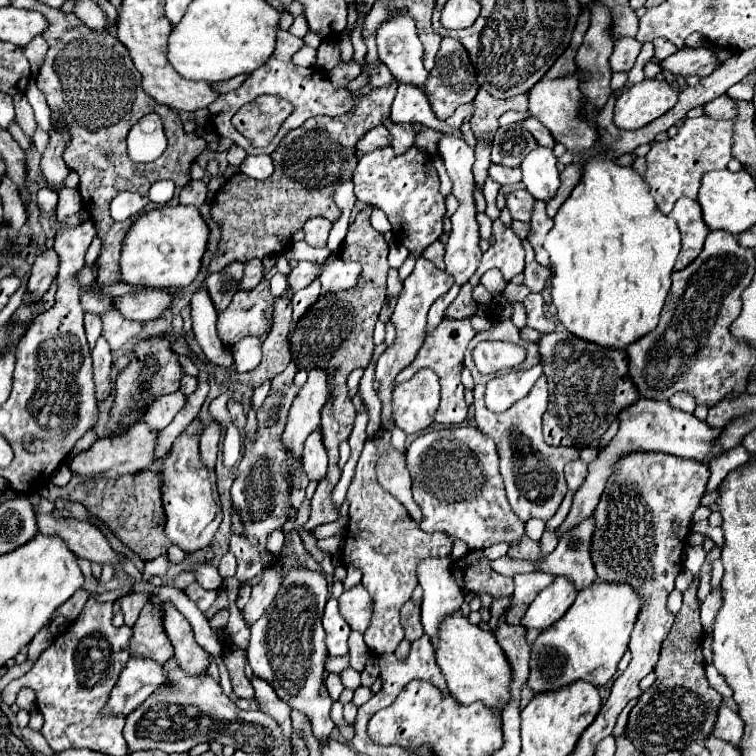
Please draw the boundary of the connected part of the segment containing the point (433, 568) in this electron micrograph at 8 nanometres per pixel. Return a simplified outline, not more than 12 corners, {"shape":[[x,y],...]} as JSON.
{"shape":[[449,558],[417,568],[421,624],[433,648],[445,616],[459,612],[463,590]]}

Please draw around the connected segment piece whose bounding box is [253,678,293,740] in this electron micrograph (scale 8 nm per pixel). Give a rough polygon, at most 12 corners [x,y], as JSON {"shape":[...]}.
{"shape":[[253,678],[259,710],[275,718],[285,738],[291,740],[289,704],[275,690]]}

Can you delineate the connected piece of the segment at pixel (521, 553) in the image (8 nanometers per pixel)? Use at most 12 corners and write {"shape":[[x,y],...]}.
{"shape":[[523,538],[519,546],[509,548],[509,556],[537,560],[541,544]]}

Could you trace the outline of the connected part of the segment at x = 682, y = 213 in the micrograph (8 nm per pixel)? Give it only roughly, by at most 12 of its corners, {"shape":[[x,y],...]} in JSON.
{"shape":[[677,200],[669,216],[683,238],[675,270],[701,254],[709,232],[699,216],[699,202]]}

